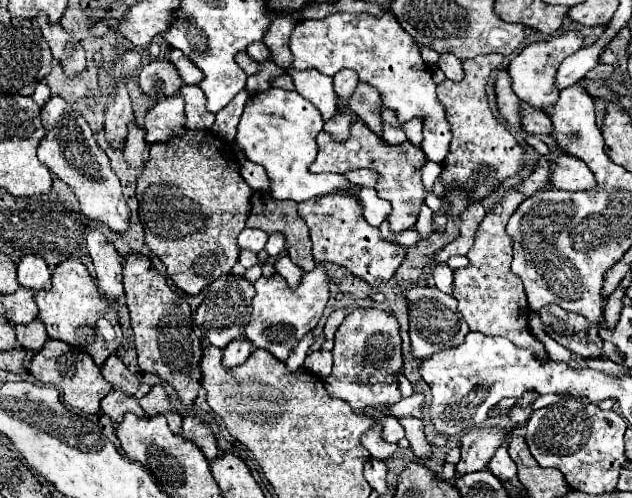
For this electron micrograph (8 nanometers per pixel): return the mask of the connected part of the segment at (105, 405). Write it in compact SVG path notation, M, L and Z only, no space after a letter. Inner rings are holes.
M112 390L108 396L102 398L100 402L102 412L110 416L114 422L120 422L124 412L132 412L136 416L144 416L138 400L134 396L128 396L124 390Z

